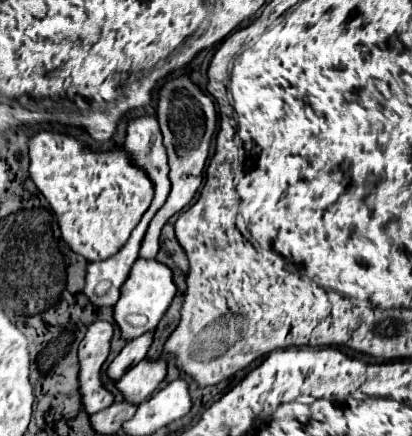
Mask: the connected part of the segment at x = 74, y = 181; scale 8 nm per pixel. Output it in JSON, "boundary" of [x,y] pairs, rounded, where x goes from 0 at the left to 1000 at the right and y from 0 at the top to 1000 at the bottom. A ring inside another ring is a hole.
{"boundary":[[[97,298],[68,321],[68,358],[73,358],[73,408],[136,486],[150,546],[170,560],[170,569],[184,583],[204,587],[218,601],[238,601],[282,583],[306,560],[325,518],[335,518],[335,505],[345,505],[350,486],[369,468],[374,454],[369,413],[359,408],[350,385],[335,385],[325,376],[320,358],[296,335],[243,349],[223,344],[209,326],[199,326],[184,312]]]}

